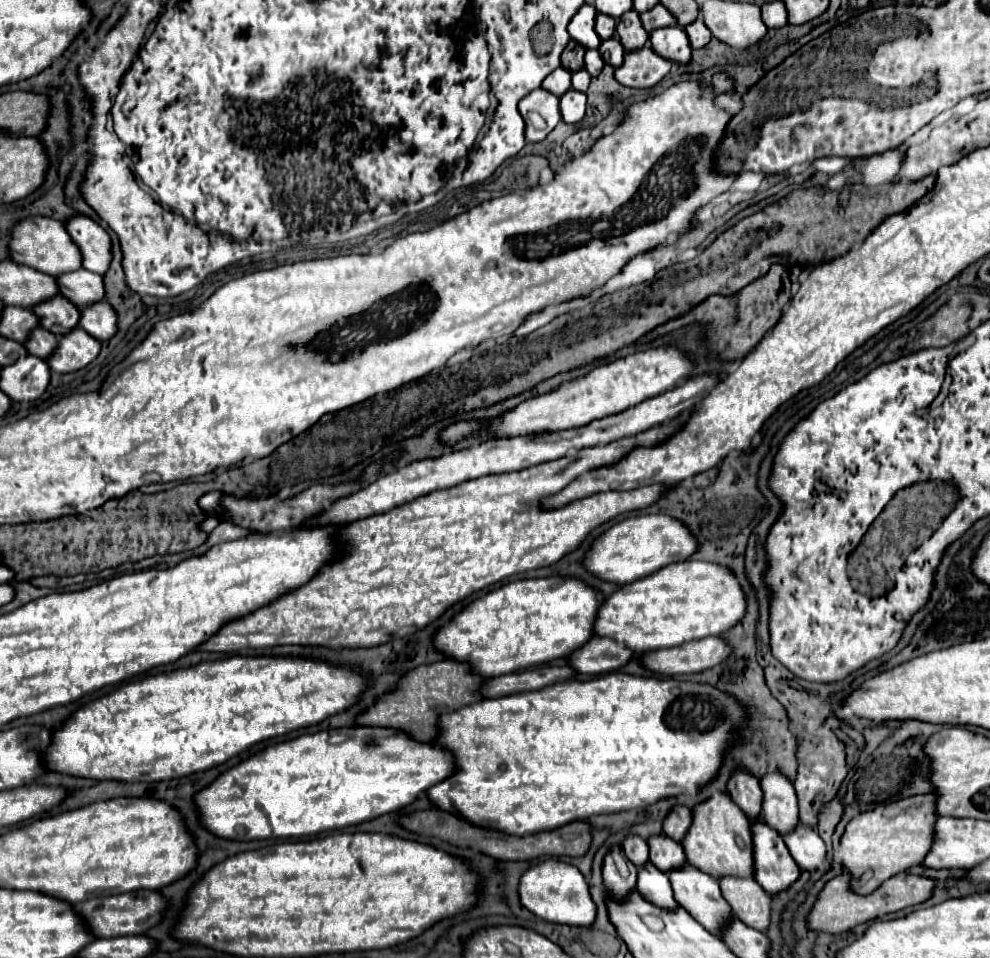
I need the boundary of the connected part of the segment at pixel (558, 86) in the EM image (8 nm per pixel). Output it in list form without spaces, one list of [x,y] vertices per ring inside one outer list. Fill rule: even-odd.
[[[557,68],[553,70],[553,74],[549,74],[545,80],[543,80],[543,88],[561,96],[565,94],[569,88],[571,88],[571,72],[565,70],[565,68]]]

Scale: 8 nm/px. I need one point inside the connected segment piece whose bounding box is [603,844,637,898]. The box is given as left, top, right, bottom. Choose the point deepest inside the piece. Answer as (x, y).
(617, 886)

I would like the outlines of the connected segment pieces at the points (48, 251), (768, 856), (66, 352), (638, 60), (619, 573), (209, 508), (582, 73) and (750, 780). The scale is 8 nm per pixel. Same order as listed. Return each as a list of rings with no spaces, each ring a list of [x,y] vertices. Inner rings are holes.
[[[27,216],[27,218],[19,220],[11,228],[11,238],[9,238],[7,250],[9,250],[9,258],[13,262],[31,266],[31,268],[35,268],[43,274],[49,274],[49,276],[79,270],[81,260],[83,260],[81,254],[79,254],[79,248],[67,236],[67,232],[63,228],[63,222],[47,218],[47,216]]]
[[[751,822],[753,878],[767,894],[785,890],[799,878],[799,866],[791,858],[783,838],[767,822]]]
[[[75,328],[69,334],[59,336],[55,352],[45,358],[51,372],[67,374],[75,372],[79,368],[85,368],[89,362],[93,362],[99,354],[101,342],[91,338],[83,328]]]
[[[643,46],[625,54],[625,62],[615,70],[615,78],[629,88],[651,88],[671,70],[671,66],[671,60],[655,54],[651,46]]]
[[[665,514],[629,516],[595,538],[583,558],[583,566],[593,576],[623,586],[647,574],[653,574],[663,566],[687,560],[691,556],[691,550],[695,550],[691,534],[687,534],[687,530],[683,530],[683,526],[679,526],[679,522],[675,522],[673,518],[667,518]]]
[[[212,491],[209,494],[205,494],[201,500],[199,500],[199,504],[201,504],[201,508],[207,512],[207,514],[217,514],[217,516],[221,516],[223,512],[219,510],[219,502],[221,502],[221,498],[223,498],[223,492]]]
[[[581,68],[579,72],[573,74],[573,88],[575,88],[575,90],[585,92],[587,86],[589,86],[589,82],[591,82],[591,76],[589,76],[589,72],[587,72],[585,68]]]
[[[737,768],[727,782],[727,790],[731,794],[731,800],[735,800],[735,804],[747,814],[747,818],[755,820],[759,816],[763,792],[761,792],[759,780],[755,776]]]

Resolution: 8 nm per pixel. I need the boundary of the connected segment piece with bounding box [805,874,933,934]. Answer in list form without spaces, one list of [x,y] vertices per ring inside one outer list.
[[[839,874],[837,878],[829,880],[823,886],[823,890],[819,892],[817,902],[813,904],[811,912],[805,918],[807,928],[815,930],[815,932],[843,934],[843,932],[849,932],[851,928],[855,928],[857,924],[871,922],[875,918],[883,918],[883,916],[899,912],[907,906],[923,904],[925,900],[929,900],[931,892],[933,892],[933,880],[913,876],[913,874],[897,874],[895,878],[889,878],[887,882],[883,882],[883,886],[879,886],[869,896],[857,896],[857,894],[849,892],[849,874]]]

